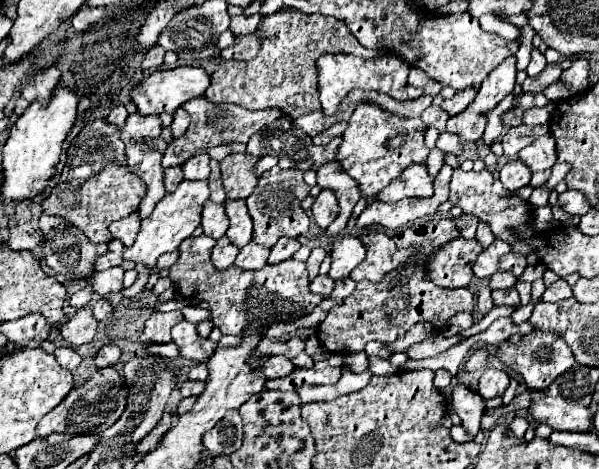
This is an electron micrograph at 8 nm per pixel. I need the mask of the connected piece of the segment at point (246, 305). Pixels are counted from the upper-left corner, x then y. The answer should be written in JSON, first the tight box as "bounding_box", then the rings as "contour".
{"bounding_box":[170,234,324,336],"contour":[[[206,234],[190,236],[178,246],[178,262],[170,268],[170,282],[180,294],[192,294],[196,300],[206,302],[212,312],[214,326],[220,328],[222,334],[240,336],[244,326],[248,326],[248,314],[256,314],[256,318],[264,318],[264,322],[284,324],[296,322],[298,318],[310,314],[324,298],[312,294],[308,288],[308,274],[304,262],[284,260],[280,264],[266,264],[262,270],[240,270],[230,266],[226,270],[214,270],[210,264],[210,250],[214,240]]]}

